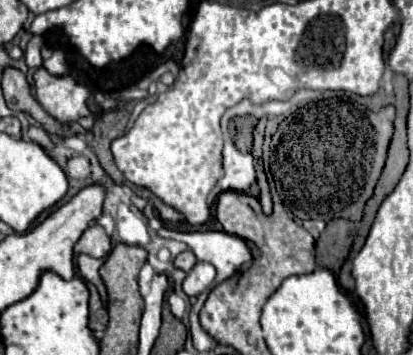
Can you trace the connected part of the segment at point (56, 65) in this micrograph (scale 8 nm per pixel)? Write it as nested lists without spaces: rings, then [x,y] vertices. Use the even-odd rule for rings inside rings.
[[[53,51],[51,59],[43,61],[43,67],[47,67],[47,69],[49,69],[49,73],[53,73],[53,75],[63,75],[63,73],[67,73],[63,51]]]

